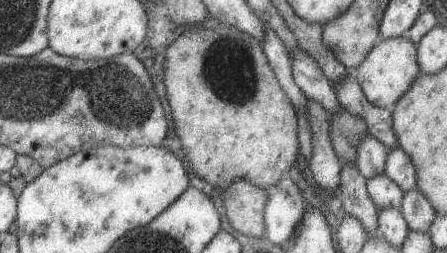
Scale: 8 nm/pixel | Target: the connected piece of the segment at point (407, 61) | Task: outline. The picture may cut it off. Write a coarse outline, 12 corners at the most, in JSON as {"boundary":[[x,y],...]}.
{"boundary":[[379,39],[352,73],[390,109],[420,74],[416,45]]}

